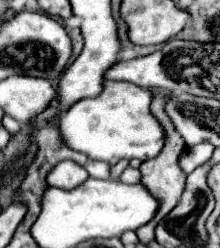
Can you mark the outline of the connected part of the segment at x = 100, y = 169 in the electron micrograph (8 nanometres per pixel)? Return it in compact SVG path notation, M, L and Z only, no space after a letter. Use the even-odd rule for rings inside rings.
M88 160L86 162L86 170L92 178L110 178L110 166L106 162L94 162Z

